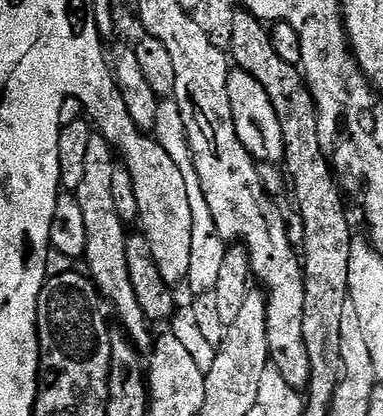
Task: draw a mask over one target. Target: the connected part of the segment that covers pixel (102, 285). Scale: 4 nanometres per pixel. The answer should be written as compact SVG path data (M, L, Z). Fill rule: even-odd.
M90 133L87 140L87 154L83 159L83 180L79 188L75 191L79 200L79 208L83 208L83 225L87 228L87 248L85 249L84 265L89 265L87 269L88 277L94 286L97 287L98 295L106 303L113 305L113 310L117 313L117 318L121 321L120 329L124 331L130 342L137 347L138 351L145 352L150 349L151 337L149 338L149 326L151 319L139 308L139 299L135 297L135 288L131 288L131 276L127 272L127 258L125 256L125 239L127 237L126 223L121 221L119 212L115 208L115 196L111 196L111 176L115 165L114 147L104 133Z

